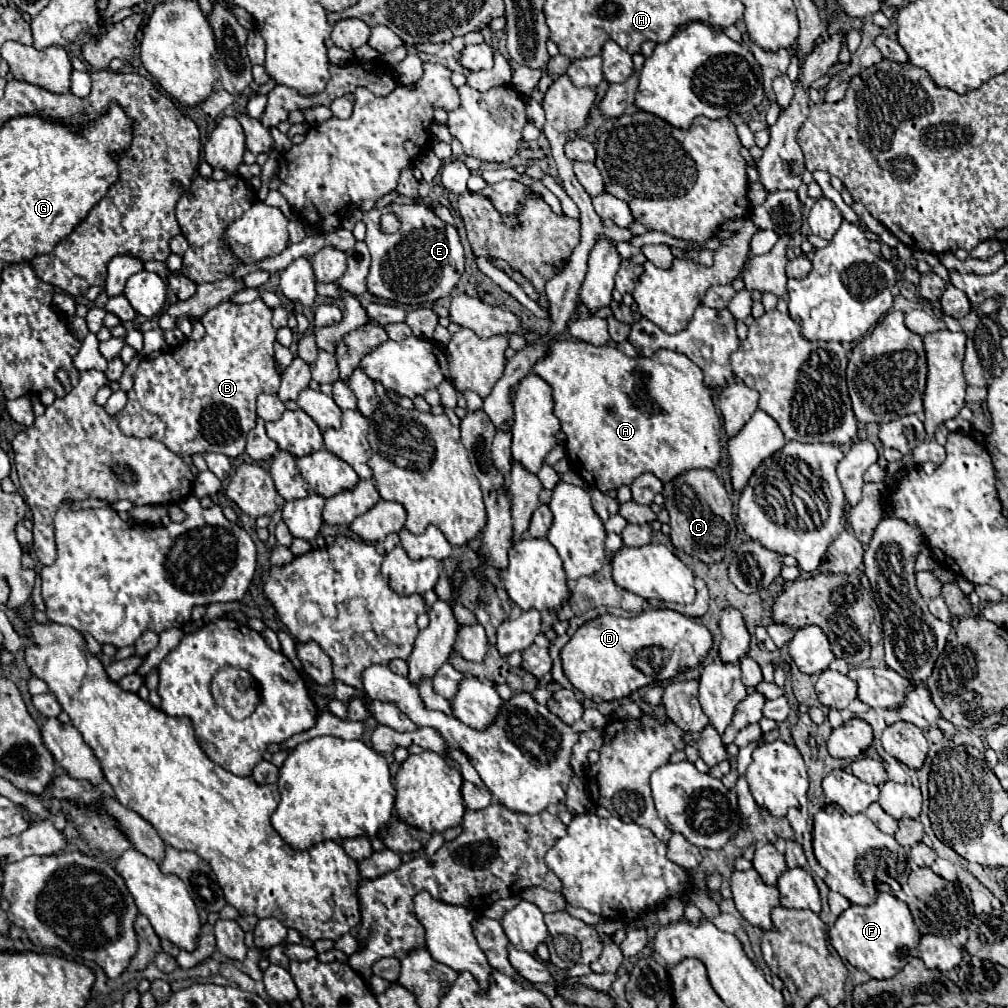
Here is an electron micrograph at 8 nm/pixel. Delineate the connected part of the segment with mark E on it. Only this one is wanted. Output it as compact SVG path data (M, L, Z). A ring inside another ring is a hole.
M391 203L383 209L371 209L363 213L363 223L367 225L365 243L371 253L371 269L367 275L371 295L405 305L419 305L447 297L459 283L465 265L459 233L423 203ZM381 213L395 213L401 219L401 229L393 235L381 233Z

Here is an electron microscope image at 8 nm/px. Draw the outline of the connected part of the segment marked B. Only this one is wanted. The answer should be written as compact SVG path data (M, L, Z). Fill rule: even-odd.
M255 299L247 305L223 301L203 315L205 335L201 341L185 341L183 345L161 353L157 359L141 359L135 385L127 393L127 405L117 413L117 425L127 437L149 437L165 443L177 455L223 453L229 459L245 451L247 433L255 427L255 399L259 393L277 393L281 373L275 365L273 341L277 329L271 325L273 311Z

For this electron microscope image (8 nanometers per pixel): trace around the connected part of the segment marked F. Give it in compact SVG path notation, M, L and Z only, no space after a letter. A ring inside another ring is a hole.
M879 893L873 905L851 905L849 909L845 909L837 917L828 936L836 951L847 951L847 961L857 969L867 971L873 979L895 977L907 965L909 959L919 955L917 945L921 939L921 933L913 923L909 907L891 893Z

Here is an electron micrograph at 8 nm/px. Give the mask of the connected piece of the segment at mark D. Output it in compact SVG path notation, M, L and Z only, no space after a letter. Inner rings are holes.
M651 609L629 619L607 613L603 617L587 621L577 629L571 641L563 647L561 661L563 661L563 671L567 679L585 697L593 701L613 701L613 699L623 699L641 687L663 683L677 677L679 673L695 669L705 659L711 645L713 645L713 635L709 633L709 629L691 617L681 615L679 611Z

